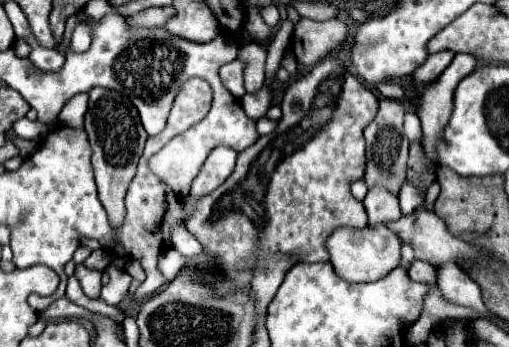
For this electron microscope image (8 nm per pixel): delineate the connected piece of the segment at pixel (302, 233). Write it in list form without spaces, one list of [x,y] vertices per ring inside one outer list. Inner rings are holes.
[[[328,55],[326,59],[318,61],[314,65],[314,69],[310,73],[306,73],[304,77],[292,81],[282,97],[282,119],[278,121],[276,129],[264,137],[260,137],[252,147],[244,149],[240,155],[238,155],[238,161],[236,161],[236,169],[234,173],[216,189],[212,191],[210,195],[202,197],[196,205],[196,211],[194,215],[186,221],[186,229],[200,241],[202,249],[206,255],[212,257],[212,263],[204,263],[204,265],[198,265],[198,275],[210,285],[216,289],[216,295],[228,295],[232,293],[236,287],[240,291],[250,291],[250,283],[252,283],[252,277],[254,277],[254,267],[258,267],[260,261],[264,259],[270,259],[274,255],[290,255],[290,257],[298,257],[300,263],[318,263],[318,261],[328,261],[328,253],[326,253],[326,247],[324,247],[324,241],[326,237],[340,225],[352,225],[352,227],[364,227],[368,223],[368,217],[366,217],[366,211],[364,211],[364,205],[360,201],[356,201],[350,193],[350,183],[352,181],[360,181],[364,177],[364,165],[366,165],[366,155],[364,155],[364,137],[362,137],[362,131],[364,127],[376,117],[376,111],[378,111],[378,97],[366,87],[360,83],[360,79],[356,75],[352,75],[344,63],[336,57],[336,55]]]

